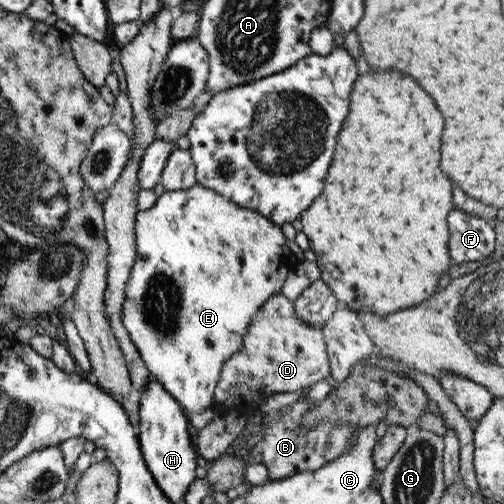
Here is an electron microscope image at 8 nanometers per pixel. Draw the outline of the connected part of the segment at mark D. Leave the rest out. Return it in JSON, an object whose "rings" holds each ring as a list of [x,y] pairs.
{"rings":[[[281,293],[271,294],[271,298],[267,298],[267,302],[255,312],[241,344],[242,348],[223,363],[217,378],[212,400],[214,407],[219,411],[235,411],[238,415],[247,417],[254,414],[262,406],[265,398],[272,393],[299,391],[317,380],[330,376],[321,327],[312,327],[301,321],[295,315],[292,301]]]}

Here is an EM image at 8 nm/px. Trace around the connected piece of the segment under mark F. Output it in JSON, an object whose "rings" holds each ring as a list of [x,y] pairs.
{"rings":[[[453,208],[447,218],[447,253],[452,263],[484,262],[495,248],[495,234],[489,220],[468,216]]]}

